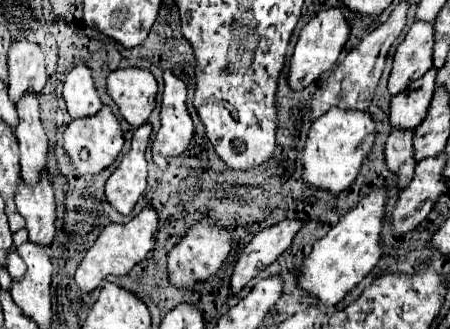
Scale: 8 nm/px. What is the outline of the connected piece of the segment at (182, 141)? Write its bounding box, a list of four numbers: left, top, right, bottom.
[153,69,193,169]

